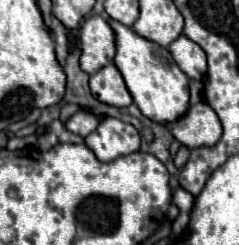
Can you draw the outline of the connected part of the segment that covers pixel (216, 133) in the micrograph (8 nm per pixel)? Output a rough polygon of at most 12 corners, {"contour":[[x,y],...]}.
{"contour":[[193,81],[183,117],[165,123],[189,149],[215,145],[223,129]]}

